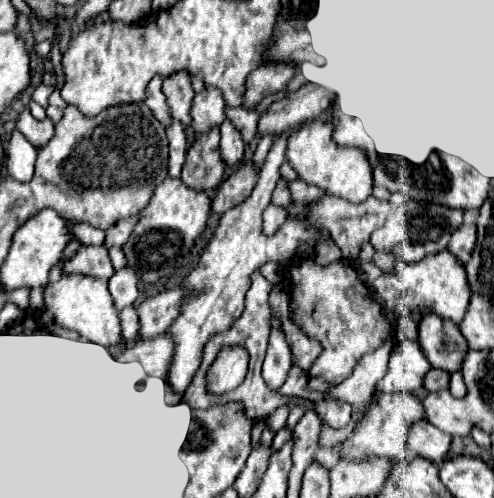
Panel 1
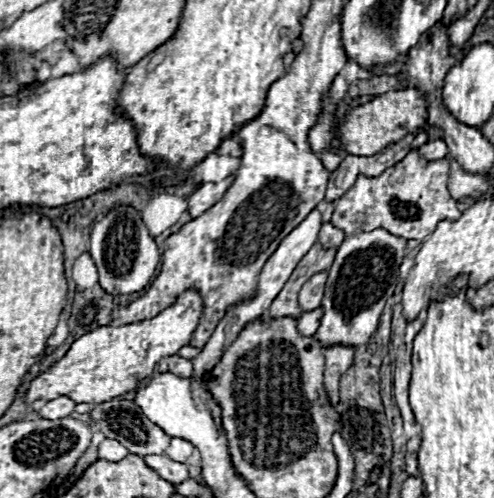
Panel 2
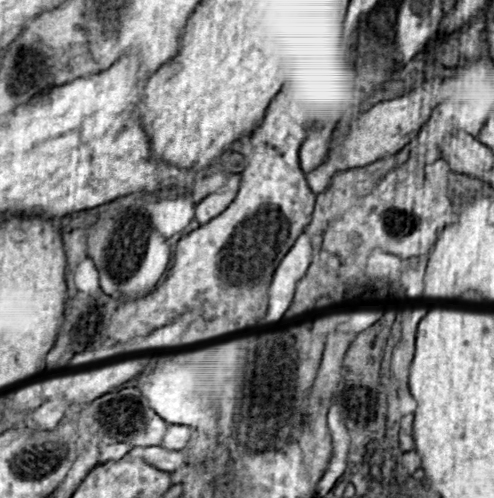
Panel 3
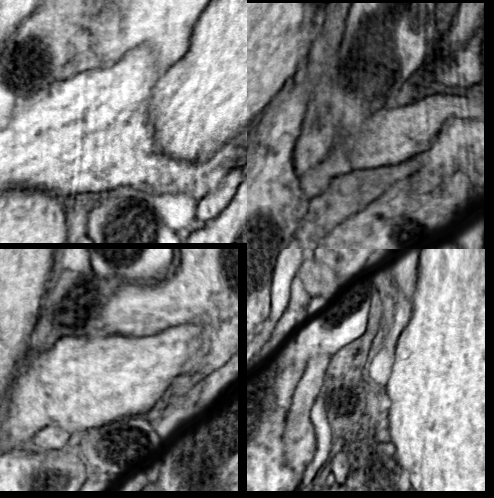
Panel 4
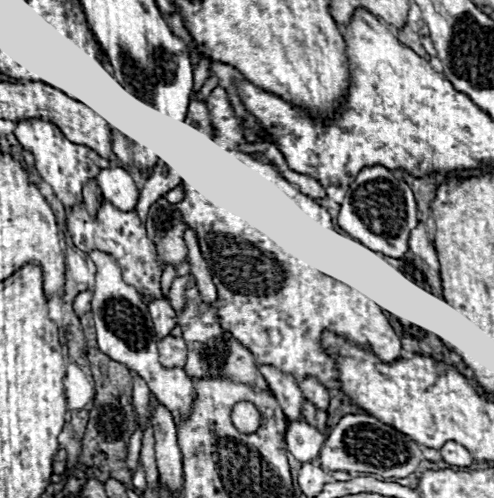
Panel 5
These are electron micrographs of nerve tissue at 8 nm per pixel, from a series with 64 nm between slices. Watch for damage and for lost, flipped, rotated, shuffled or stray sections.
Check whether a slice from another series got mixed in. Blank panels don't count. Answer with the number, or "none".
1

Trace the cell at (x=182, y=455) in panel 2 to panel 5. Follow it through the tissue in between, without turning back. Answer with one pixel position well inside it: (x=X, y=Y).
(x=310, y=479)

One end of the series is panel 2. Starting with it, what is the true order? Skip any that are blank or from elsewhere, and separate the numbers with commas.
2, 3, 4, 5

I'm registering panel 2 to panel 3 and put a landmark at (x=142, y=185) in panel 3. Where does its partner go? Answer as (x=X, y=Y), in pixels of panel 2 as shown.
(x=133, y=176)

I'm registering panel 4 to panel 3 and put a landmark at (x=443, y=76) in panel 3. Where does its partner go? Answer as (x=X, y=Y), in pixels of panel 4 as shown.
(x=446, y=94)

